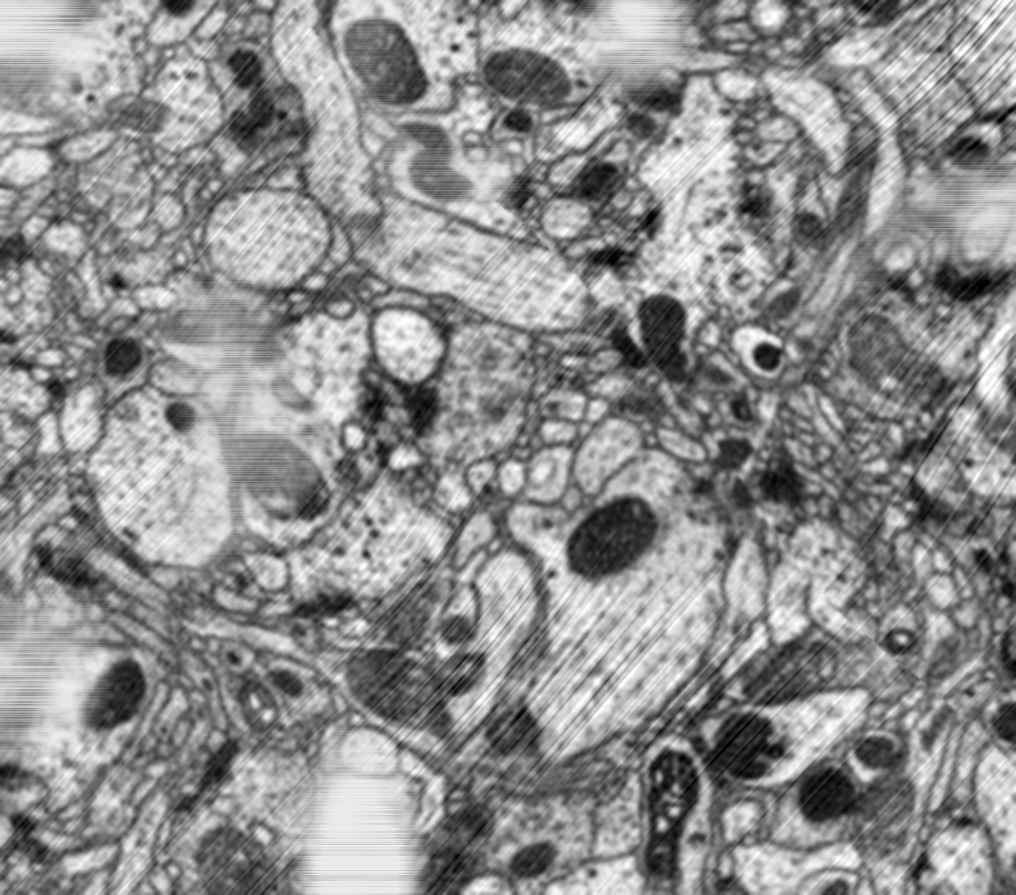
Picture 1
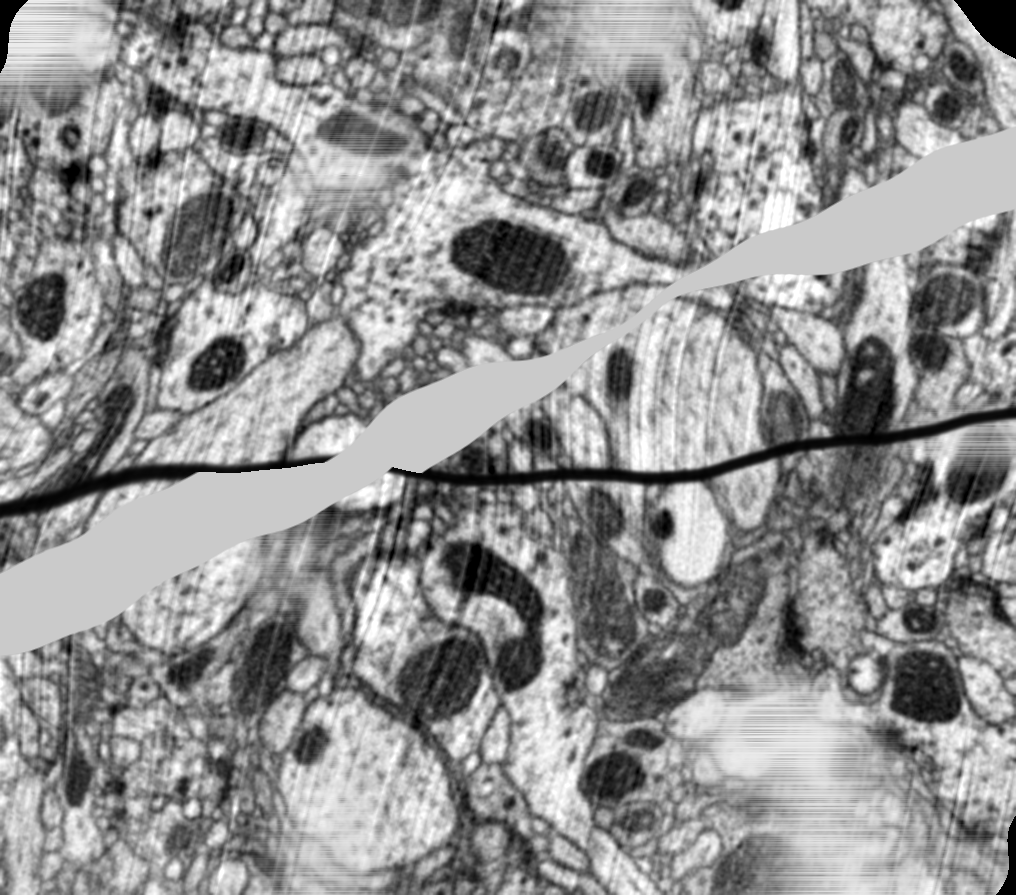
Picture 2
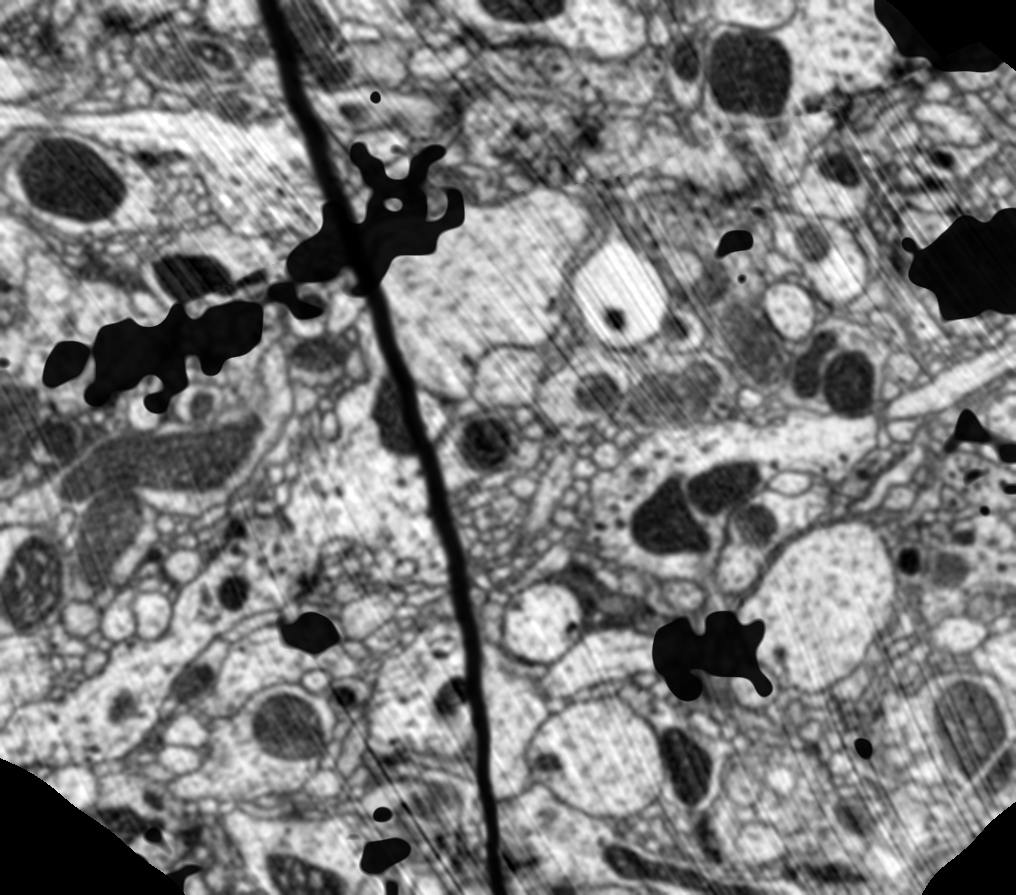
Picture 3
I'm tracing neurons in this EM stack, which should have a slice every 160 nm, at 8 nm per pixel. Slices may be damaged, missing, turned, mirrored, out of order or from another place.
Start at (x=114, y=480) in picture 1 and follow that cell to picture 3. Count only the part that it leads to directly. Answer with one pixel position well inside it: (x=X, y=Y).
(x=818, y=605)

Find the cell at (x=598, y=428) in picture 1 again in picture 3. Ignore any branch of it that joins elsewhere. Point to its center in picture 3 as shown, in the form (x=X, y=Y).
(x=504, y=375)

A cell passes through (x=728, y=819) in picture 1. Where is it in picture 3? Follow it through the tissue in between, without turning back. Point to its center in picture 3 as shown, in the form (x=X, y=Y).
(x=438, y=65)

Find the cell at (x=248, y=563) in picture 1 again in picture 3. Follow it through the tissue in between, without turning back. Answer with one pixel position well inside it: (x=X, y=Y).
(x=789, y=482)

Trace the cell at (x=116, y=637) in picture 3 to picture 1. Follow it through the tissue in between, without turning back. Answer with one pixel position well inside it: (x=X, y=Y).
(x=799, y=98)

